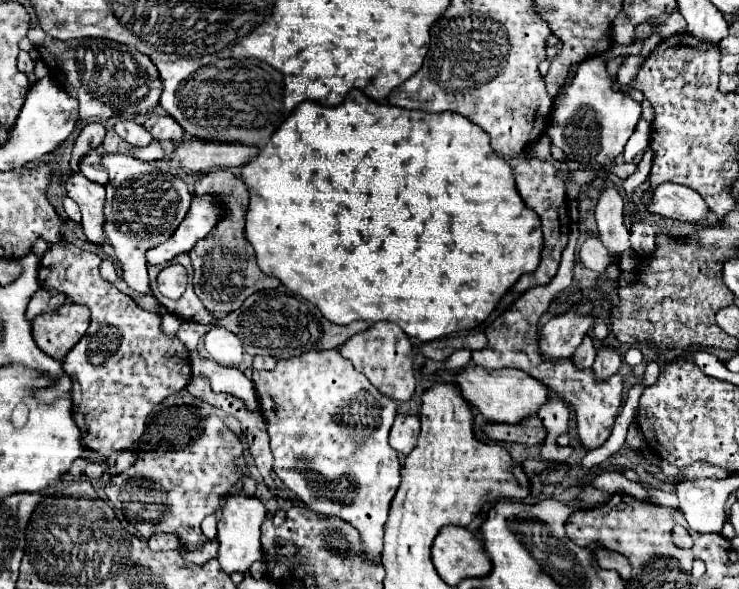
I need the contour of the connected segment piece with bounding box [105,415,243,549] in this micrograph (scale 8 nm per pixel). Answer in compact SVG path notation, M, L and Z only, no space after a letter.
M215 415L201 419L199 427L203 429L203 435L189 447L179 451L141 451L137 453L137 461L125 473L113 475L105 485L107 499L123 513L125 521L135 529L135 535L149 539L159 531L175 533L175 537L189 549L209 541L201 531L201 521L209 513L221 509L231 491L227 481L241 481L242 474L234 460L243 455L243 445Z

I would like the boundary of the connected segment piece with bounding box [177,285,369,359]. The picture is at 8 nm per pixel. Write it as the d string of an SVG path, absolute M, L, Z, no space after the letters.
M279 285L275 289L253 293L251 297L247 297L243 301L243 307L225 315L223 319L219 319L217 323L213 323L209 327L197 325L197 323L183 323L177 337L189 351L193 351L193 349L197 349L199 339L215 325L221 325L221 327L233 331L241 339L245 353L269 355L273 359L281 359L281 357L285 359L285 357L299 355L309 349L335 349L335 347L341 347L353 335L369 329L367 321L355 321L349 325L329 323L329 319L325 319L313 303L289 293L283 285Z

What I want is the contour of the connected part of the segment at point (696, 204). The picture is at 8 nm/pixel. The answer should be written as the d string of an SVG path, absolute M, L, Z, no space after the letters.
M663 183L653 191L653 199L647 205L651 213L659 213L663 217L671 217L677 221L701 223L709 215L709 207L703 197L685 185Z

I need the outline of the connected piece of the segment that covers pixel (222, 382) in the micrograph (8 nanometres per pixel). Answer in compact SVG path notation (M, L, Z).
M193 351L191 375L193 377L205 377L215 393L231 393L231 395L243 399L249 409L253 409L253 411L259 409L253 383L237 367L219 365L211 359L201 357L199 351Z

